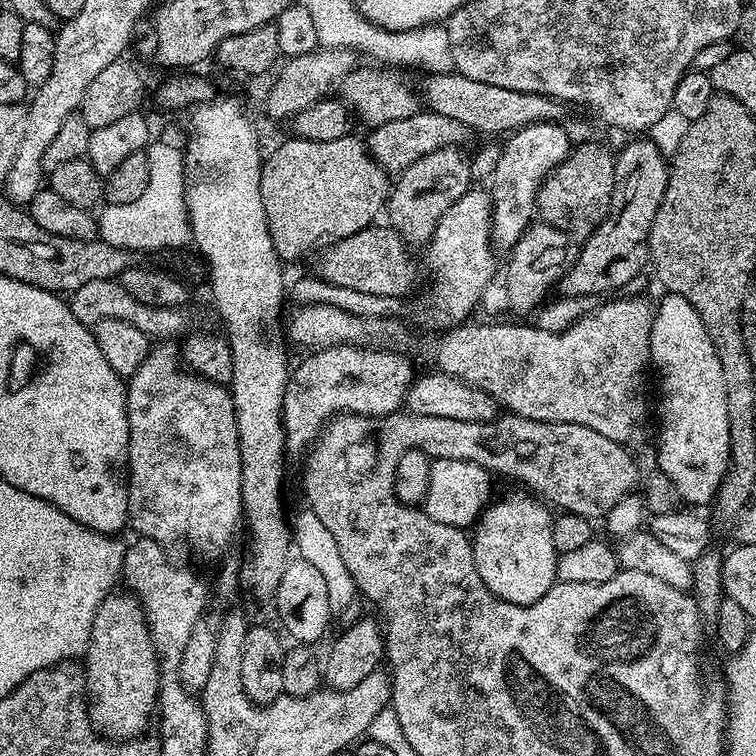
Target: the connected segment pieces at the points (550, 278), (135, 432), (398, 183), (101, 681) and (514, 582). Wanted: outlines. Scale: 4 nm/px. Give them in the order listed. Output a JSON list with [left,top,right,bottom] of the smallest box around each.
[[504,222,573,313],[126,342,244,556],[386,146,473,245],[82,594,160,741],[470,492,558,604]]

